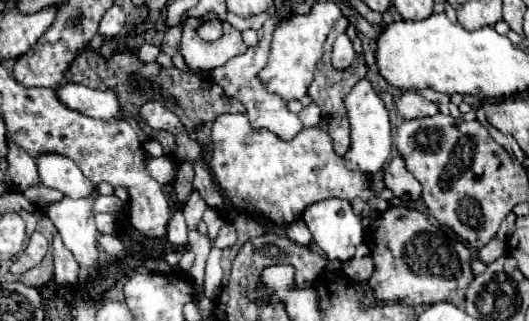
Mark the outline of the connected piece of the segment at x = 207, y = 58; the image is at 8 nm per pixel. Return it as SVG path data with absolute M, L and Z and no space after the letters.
M185 18L181 26L181 54L185 62L197 70L211 70L211 64L225 64L229 58L239 56L247 50L241 40L241 32L223 22L221 38L207 42L197 34L197 28L205 18Z

